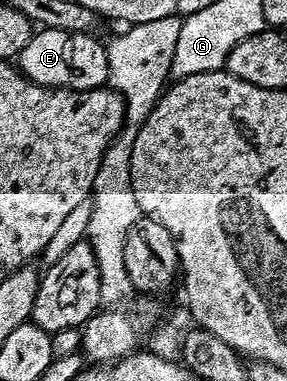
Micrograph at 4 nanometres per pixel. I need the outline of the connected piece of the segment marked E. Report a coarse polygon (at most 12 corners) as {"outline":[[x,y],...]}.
{"outline":[[42,28],[17,57],[45,87],[108,82],[104,44],[88,32]]}

